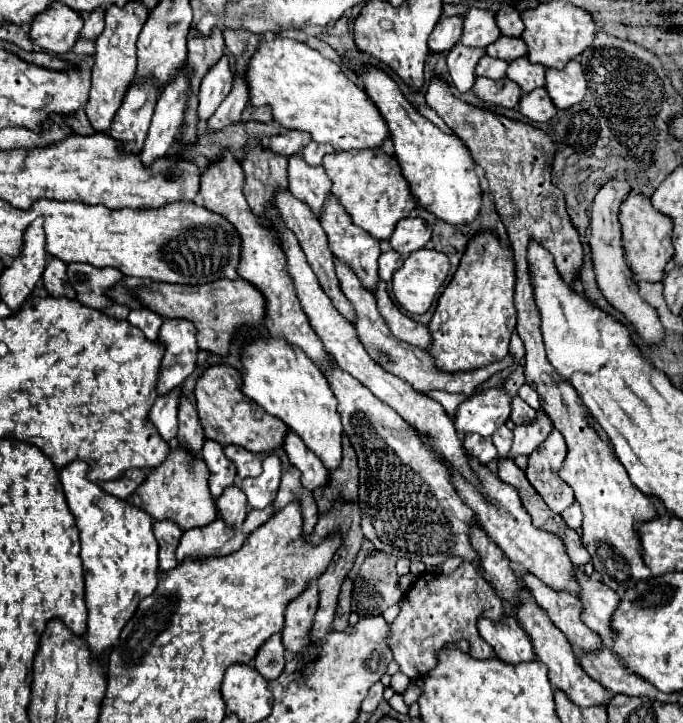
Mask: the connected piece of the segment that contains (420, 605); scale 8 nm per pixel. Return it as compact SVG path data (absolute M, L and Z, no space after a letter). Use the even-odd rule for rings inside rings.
M463 561L453 573L441 575L433 571L421 573L413 587L403 595L399 601L399 615L389 625L389 639L387 645L393 653L399 671L405 673L409 679L417 679L417 675L429 673L437 665L437 649L445 643L457 643L459 639L469 639L471 655L475 659L493 659L495 653L491 645L487 645L477 633L477 619L489 617L497 621L503 617L503 601L487 585L481 571L469 561Z

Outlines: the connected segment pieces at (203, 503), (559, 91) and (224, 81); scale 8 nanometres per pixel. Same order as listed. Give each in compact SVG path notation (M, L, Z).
M177 447L171 451L171 457L159 465L159 469L151 469L145 481L133 493L133 505L147 511L153 519L171 519L183 531L193 527L205 527L217 519L215 499L207 487L207 465L201 457L191 457L187 449Z
M569 61L565 69L547 69L545 89L557 109L567 109L585 97L587 81L577 61Z
M221 57L201 81L199 107L197 107L201 127L215 113L215 109L227 97L231 87L233 87L233 75L231 75L231 69L229 69L229 61L227 61L227 57Z

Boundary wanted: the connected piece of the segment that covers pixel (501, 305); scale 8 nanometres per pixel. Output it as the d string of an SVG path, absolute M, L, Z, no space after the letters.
M495 229L477 231L467 243L459 269L455 271L451 283L445 287L443 295L439 297L435 315L429 323L429 331L433 337L433 345L429 347L429 353L435 357L439 369L449 373L471 371L501 361L509 353L509 337L515 331L515 321L517 321L513 291L515 291L515 263L513 263L511 247L499 239Z

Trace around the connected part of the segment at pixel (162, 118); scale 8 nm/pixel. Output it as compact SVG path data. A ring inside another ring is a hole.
M179 69L179 75L175 77L175 81L169 83L163 89L163 93L159 93L153 121L147 131L145 145L139 153L139 157L143 159L143 165L147 163L147 167L151 167L153 161L167 155L167 149L175 141L179 127L183 123L187 93L189 93L189 77L185 69Z

